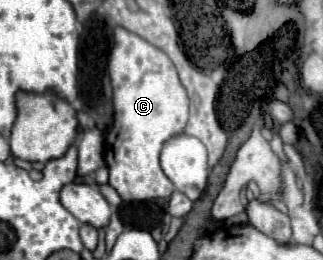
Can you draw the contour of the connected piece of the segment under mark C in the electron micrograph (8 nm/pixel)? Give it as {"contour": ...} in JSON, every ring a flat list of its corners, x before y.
{"contour":[[116,26,108,74,114,88,114,134,116,134,112,144,114,160,108,162,110,170,108,184,126,202,168,198,172,194,168,200,170,216,186,216,192,208,192,200,188,200,182,192,174,192,174,184,164,176,158,164,162,144,174,134,180,134,188,120,186,90,178,80,172,60,138,34,122,26]]}

